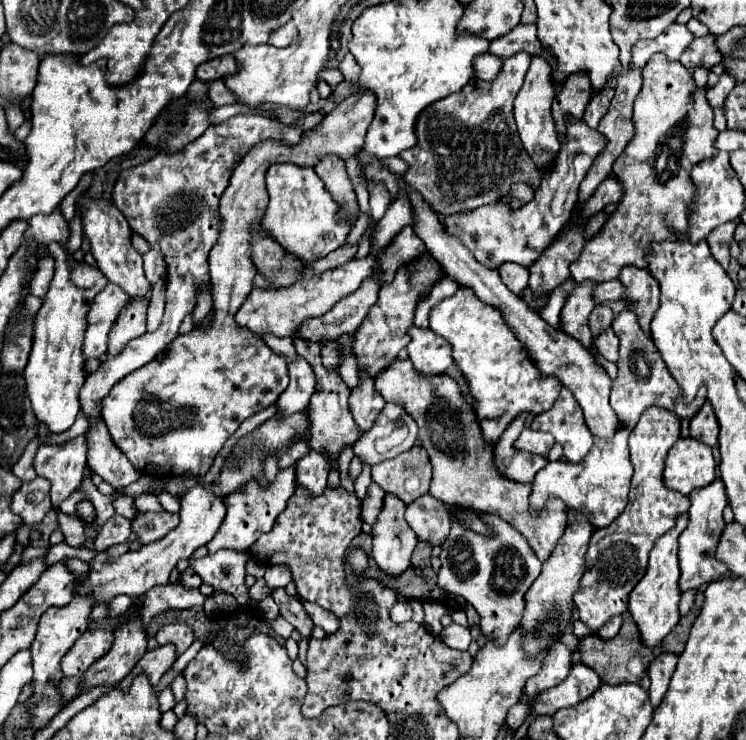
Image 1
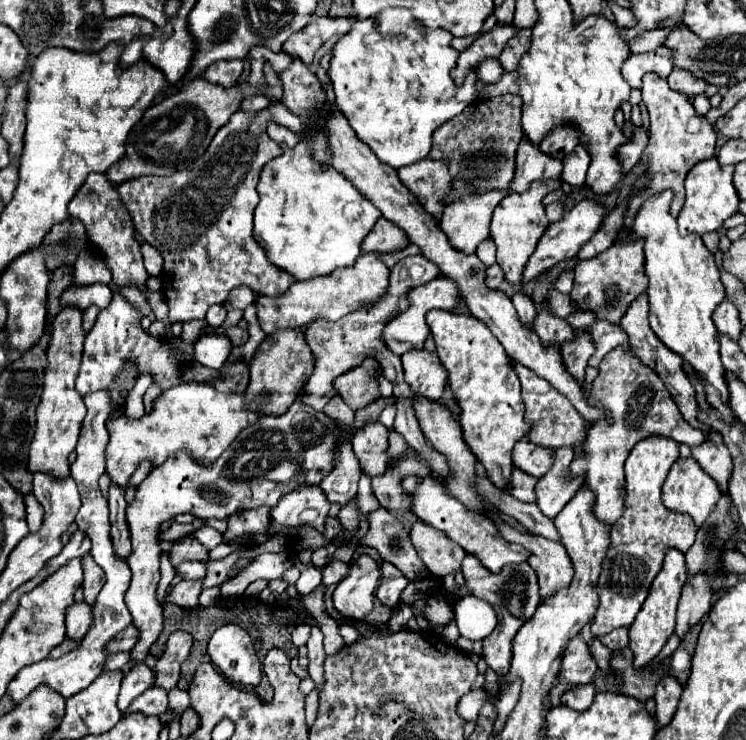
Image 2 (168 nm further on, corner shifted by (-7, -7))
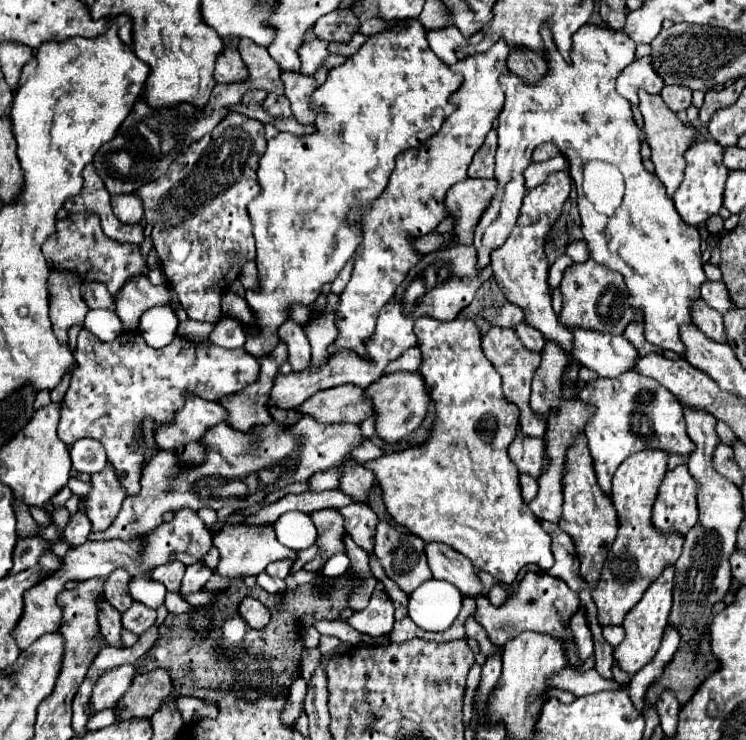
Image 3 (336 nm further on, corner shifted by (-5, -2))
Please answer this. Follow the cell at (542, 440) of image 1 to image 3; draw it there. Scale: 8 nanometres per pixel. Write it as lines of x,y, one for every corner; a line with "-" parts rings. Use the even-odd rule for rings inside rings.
516,435
516,439
508,447
508,455
518,467
520,473
526,473
530,477
538,477
542,473
542,467
546,463
544,455
544,439
534,439
526,435

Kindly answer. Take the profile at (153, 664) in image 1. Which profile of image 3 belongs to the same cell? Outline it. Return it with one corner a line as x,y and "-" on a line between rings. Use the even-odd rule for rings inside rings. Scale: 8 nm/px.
120,665
118,669
114,669
114,673
106,673
106,677
102,677
102,681
98,681
98,685
94,687
94,709
102,711
114,707
120,697
130,689
134,677
134,665

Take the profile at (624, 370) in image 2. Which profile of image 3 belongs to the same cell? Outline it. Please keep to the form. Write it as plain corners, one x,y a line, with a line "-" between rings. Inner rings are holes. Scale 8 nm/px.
628,369
614,379
598,377
594,381
588,381
580,389
578,397
594,405
594,417
586,425
584,435
588,439
588,449
594,459
598,485
606,495
610,495
612,477
618,465
628,455
642,449
664,449
666,453
682,455
694,451
694,441
690,441
686,433
682,405
678,403
678,399
656,379
644,377
636,369

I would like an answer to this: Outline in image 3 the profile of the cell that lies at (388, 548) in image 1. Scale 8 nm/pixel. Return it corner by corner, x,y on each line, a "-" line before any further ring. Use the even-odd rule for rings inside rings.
376,579
376,587
372,591
370,603
364,611
356,613
354,619
346,619
350,627
354,627
360,633
366,633
370,637
378,637
392,631
394,623
394,601
390,599
384,583

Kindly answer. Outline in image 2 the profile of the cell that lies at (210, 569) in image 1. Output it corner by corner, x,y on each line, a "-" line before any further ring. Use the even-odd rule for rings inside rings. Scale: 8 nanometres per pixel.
184,562
178,564
174,570
184,580
202,580
206,576
206,566
208,562

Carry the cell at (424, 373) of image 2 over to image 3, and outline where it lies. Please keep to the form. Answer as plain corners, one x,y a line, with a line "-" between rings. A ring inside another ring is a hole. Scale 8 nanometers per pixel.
396,371
382,375
370,389
366,389
366,395
374,401
374,411
378,413
376,433
388,443
406,439
422,423
430,405
428,387
424,385
424,379
418,375
418,371

